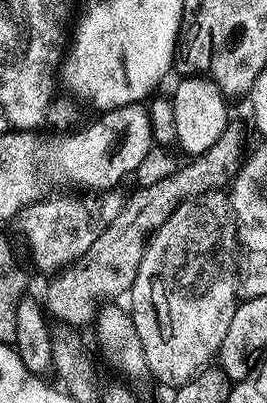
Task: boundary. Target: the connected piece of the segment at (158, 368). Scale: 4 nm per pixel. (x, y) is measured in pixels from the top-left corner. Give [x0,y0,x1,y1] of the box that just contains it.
[131,189,239,387]

